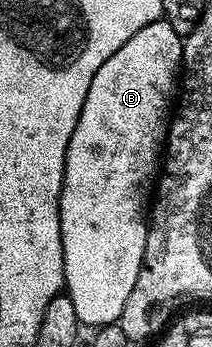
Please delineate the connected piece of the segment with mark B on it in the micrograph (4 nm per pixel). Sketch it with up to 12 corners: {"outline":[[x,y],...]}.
{"outline":[[183,37],[95,73],[61,182],[64,290],[120,320],[145,256]]}

